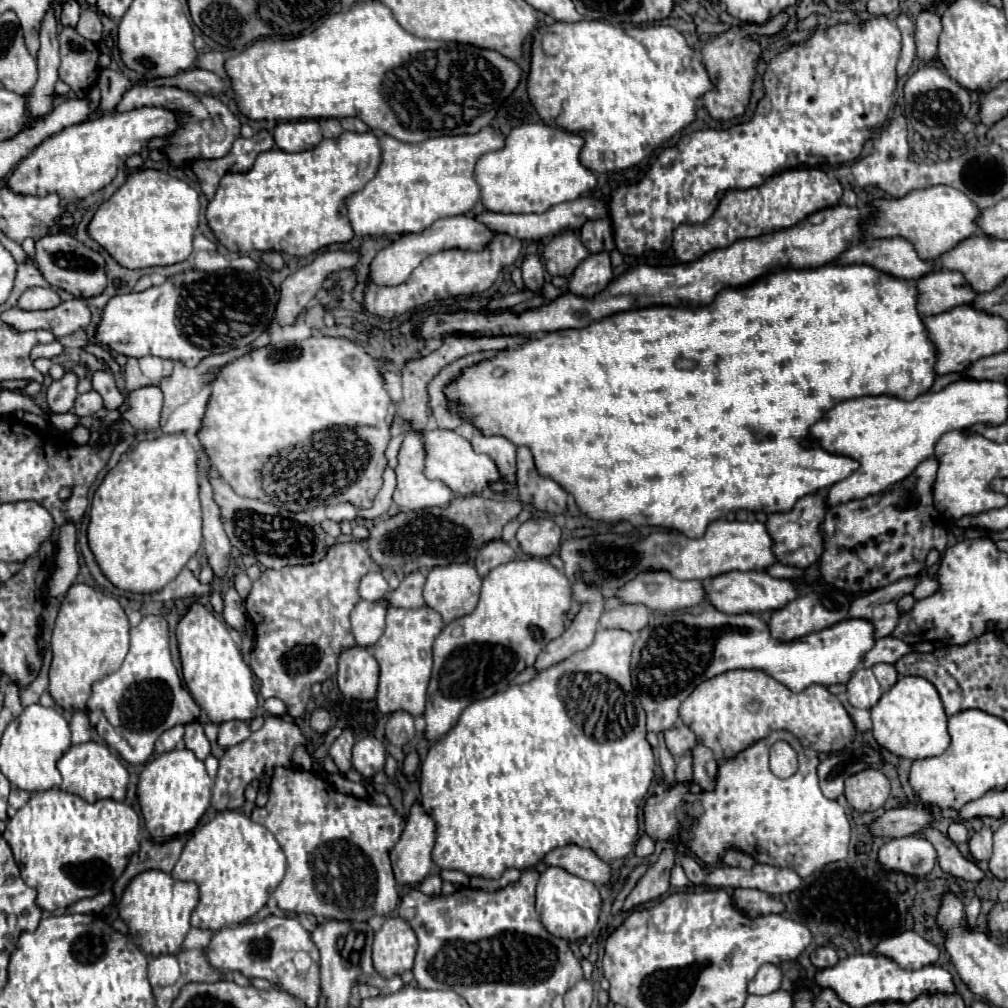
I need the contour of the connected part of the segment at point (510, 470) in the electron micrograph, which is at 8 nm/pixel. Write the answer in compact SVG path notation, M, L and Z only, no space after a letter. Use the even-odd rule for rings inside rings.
M474 427L470 443L476 453L486 453L488 457L492 457L496 461L496 465L500 465L500 469L504 469L504 473L508 473L508 481L504 481L504 485L490 485L494 491L506 491L508 487L516 485L514 483L516 445L512 441L508 441L504 437L488 437L478 427Z

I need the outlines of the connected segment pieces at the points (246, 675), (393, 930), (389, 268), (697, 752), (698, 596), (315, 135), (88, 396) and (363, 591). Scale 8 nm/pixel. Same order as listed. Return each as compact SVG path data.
M194 603L180 617L176 625L176 639L184 683L188 685L194 701L202 707L208 719L212 723L224 723L230 719L252 719L258 709L258 699L252 687L252 671L244 663L230 627L220 621L208 607Z
M388 917L374 937L372 957L374 969L382 977L394 977L412 969L418 939L408 921L402 917Z
M458 215L458 217L446 217L436 221L432 227L428 227L424 233L410 233L410 235L402 235L400 239L396 239L390 247L382 249L372 265L370 265L370 275L372 281L380 283L380 285L400 285L400 281L406 281L410 277L410 273L416 269L416 265L420 265L420 261L432 253L438 251L446 251L446 249L466 249L466 251L482 251L484 247L488 247L488 243L496 237L498 233L492 231L488 225L484 225L482 221L478 221L474 215Z
M696 743L696 747L692 749L692 757L694 757L694 781L700 789L712 789L714 785L714 777L716 777L716 759L714 753L704 747L702 743Z
M642 571L616 591L620 603L642 603L652 611L676 611L704 603L702 581L680 581L668 571Z
M314 119L280 121L274 129L274 141L278 149L288 151L288 153L308 151L322 141L322 131L318 127L318 121Z
M88 391L88 393L82 393L82 395L76 397L74 411L76 411L80 417L88 417L88 415L94 415L96 411L100 411L102 407L104 407L102 397L100 397L96 391Z
M378 569L368 571L360 579L360 597L366 599L366 601L380 601L386 591L388 591L386 575L382 571L378 571Z

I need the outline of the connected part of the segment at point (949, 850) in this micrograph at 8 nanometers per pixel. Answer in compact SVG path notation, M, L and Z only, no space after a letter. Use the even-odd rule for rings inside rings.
M928 829L928 833L920 833L922 837L928 837L928 841L932 841L932 845L936 845L936 851L938 851L938 861L940 861L940 867L954 875L954 877L960 877L964 881L982 881L986 877L986 873L970 859L966 859L958 847L954 845L952 839L948 839L946 835L942 835L940 831L936 829Z

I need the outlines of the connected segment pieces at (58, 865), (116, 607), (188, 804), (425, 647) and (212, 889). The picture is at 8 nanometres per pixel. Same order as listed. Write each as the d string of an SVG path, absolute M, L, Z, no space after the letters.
M48 789L32 793L30 801L22 809L18 809L2 835L12 847L24 883L38 891L38 907L46 911L56 911L62 907L70 907L80 899L94 897L104 889L112 889L114 881L126 869L130 855L138 851L140 817L130 805L122 801L100 799L96 803L88 803L82 797L66 793L62 789Z
M74 583L68 589L66 601L62 601L52 635L54 657L50 665L48 687L50 695L62 709L86 709L92 683L106 677L122 665L128 653L128 631L128 617L114 597L104 595L98 589L84 583Z
M174 749L150 759L138 781L138 801L150 839L164 841L190 833L210 805L212 785L214 781L208 777L204 761L200 761L190 749Z
M428 605L418 609L388 607L386 629L382 637L372 645L372 653L380 665L376 703L382 713L406 711L414 717L424 713L426 687L432 671L432 641L438 637L442 627L442 617Z
M222 811L190 835L190 839L186 841L182 855L172 871L172 877L176 881L194 881L200 889L200 903L196 905L196 909L192 913L192 927L222 929L226 925L244 923L250 917L254 917L268 903L270 893L282 881L284 869L286 869L286 857L284 857L278 841L272 837L272 833L268 829L254 823L250 817L242 815L240 811Z

